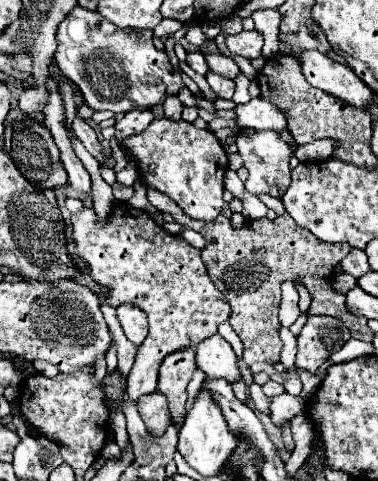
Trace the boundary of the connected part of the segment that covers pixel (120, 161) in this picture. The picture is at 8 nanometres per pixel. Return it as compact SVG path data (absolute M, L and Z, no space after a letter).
M112 137L109 141L111 149L112 149L112 157L115 160L115 165L113 171L118 173L121 171L127 164L127 156L123 153L120 146L118 146L118 142L116 137Z

